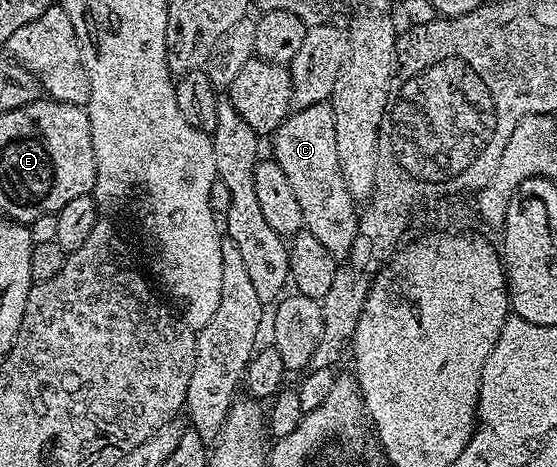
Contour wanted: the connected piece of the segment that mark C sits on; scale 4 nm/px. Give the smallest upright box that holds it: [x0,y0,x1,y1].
[271,102,359,262]

